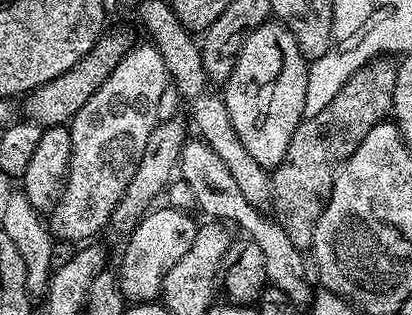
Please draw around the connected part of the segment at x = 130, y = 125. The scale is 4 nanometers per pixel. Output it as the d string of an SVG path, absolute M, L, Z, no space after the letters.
M151 43L133 44L128 54L114 67L112 74L86 99L86 103L70 122L70 167L68 178L64 184L64 194L60 202L50 213L50 229L59 240L75 241L77 243L87 242L103 225L107 226L112 220L112 212L118 207L126 187L136 170L136 160L146 151L146 142L150 139L150 131L158 124L156 112L158 99L162 97L163 91L170 85L169 76L165 72L162 55Z

